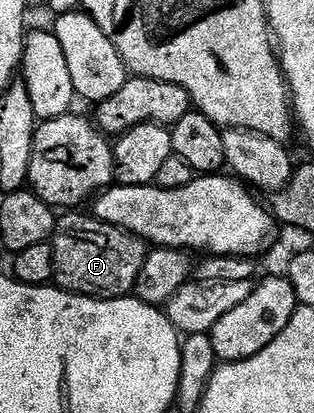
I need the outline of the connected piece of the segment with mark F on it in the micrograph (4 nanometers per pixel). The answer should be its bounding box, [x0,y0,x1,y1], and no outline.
[50,212,149,298]

